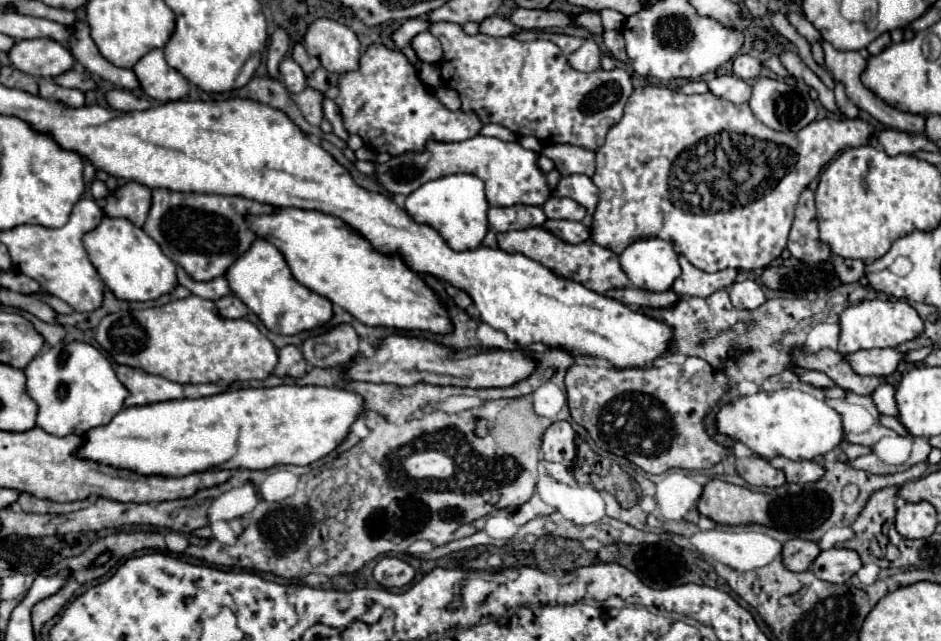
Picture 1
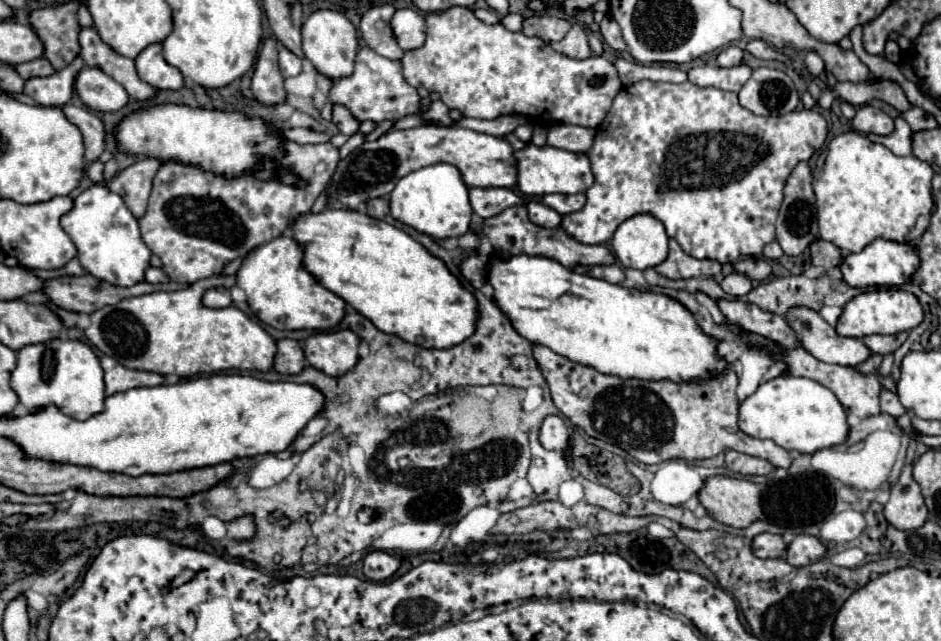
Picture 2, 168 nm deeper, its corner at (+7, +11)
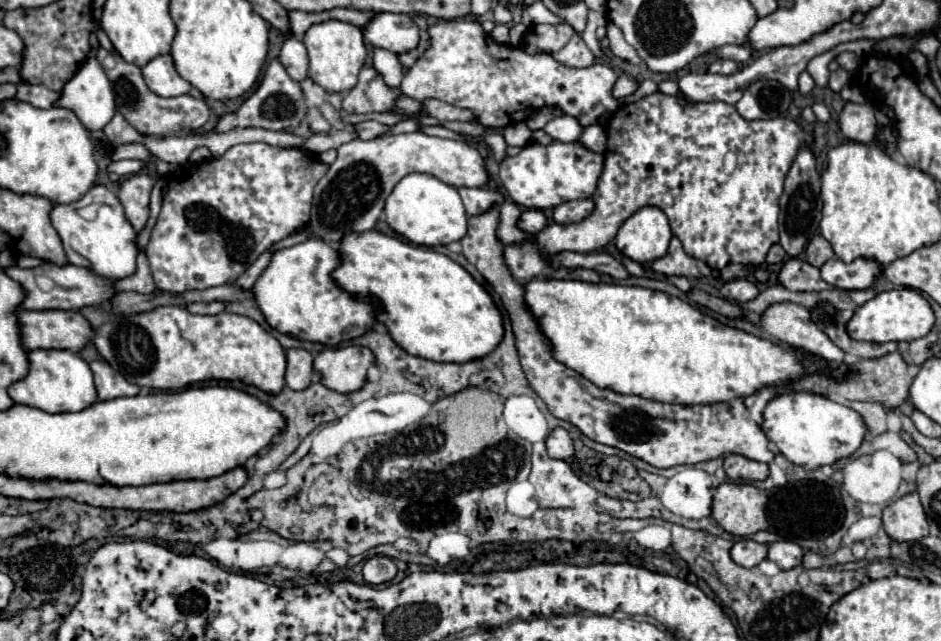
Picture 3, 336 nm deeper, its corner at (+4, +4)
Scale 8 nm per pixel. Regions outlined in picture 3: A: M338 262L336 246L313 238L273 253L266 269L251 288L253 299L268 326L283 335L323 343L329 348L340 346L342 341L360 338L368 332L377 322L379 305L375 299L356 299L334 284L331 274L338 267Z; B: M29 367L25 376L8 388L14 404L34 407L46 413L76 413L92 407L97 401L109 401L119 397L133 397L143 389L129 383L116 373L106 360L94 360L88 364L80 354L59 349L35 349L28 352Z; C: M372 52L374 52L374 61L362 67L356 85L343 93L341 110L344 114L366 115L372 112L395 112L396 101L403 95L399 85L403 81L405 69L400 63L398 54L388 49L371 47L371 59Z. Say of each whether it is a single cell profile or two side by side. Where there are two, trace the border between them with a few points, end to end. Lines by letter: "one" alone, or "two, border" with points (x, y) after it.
A: one
B: two, border (90, 364), (89, 368), (93, 375), (93, 383), (98, 400)
C: two, border (370, 64), (386, 83), (390, 86), (398, 87)

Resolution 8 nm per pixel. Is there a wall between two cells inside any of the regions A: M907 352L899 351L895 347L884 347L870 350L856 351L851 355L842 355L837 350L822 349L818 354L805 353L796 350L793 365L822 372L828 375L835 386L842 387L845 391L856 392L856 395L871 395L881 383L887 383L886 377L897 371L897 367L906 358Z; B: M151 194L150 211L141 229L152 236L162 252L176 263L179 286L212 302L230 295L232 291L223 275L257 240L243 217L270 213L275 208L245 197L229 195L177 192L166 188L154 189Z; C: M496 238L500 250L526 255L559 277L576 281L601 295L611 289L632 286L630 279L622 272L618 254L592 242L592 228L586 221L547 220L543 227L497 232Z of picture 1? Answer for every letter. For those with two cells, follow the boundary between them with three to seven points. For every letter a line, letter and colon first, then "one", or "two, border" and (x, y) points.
A: two, border (845, 356), (845, 361), (858, 374), (886, 376)
B: two, border (177, 266), (179, 265), (192, 278), (198, 281), (211, 280), (216, 276), (222, 277)
C: two, border (542, 228), (547, 228), (566, 242), (577, 243), (590, 240)

